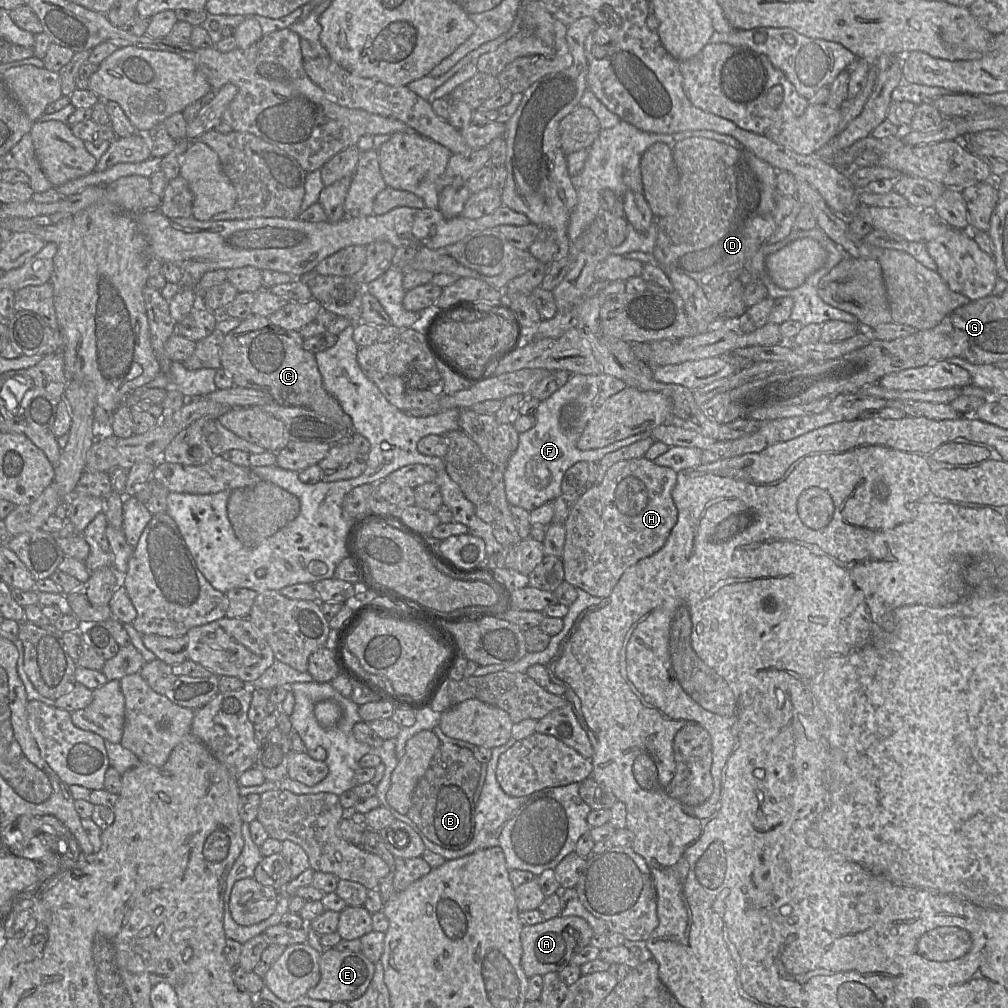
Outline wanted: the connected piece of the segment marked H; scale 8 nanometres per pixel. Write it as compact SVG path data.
M646 457L622 460L613 464L601 483L593 484L575 503L565 521L566 537L562 554L565 581L592 596L605 598L623 573L639 560L659 551L668 539L678 518L672 497L678 472L655 464Z

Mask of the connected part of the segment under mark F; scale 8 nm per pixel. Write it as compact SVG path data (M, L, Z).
M571 373L562 387L549 398L540 401L535 425L519 433L518 447L504 469L503 480L508 503L530 512L545 503L554 502L562 494L561 483L565 472L575 463L600 461L608 453L652 436L651 431L644 431L603 448L586 451L577 448L577 442L597 408L626 387L624 381L604 373Z

